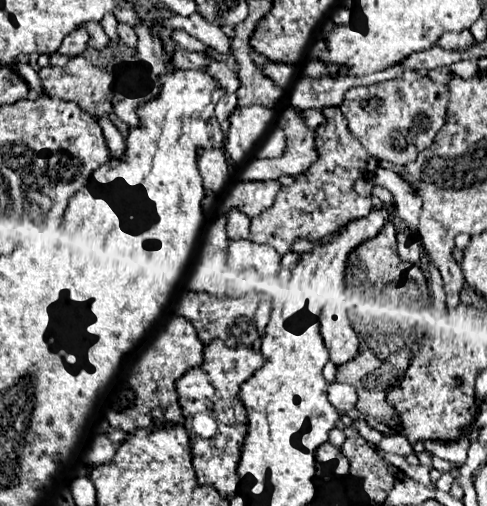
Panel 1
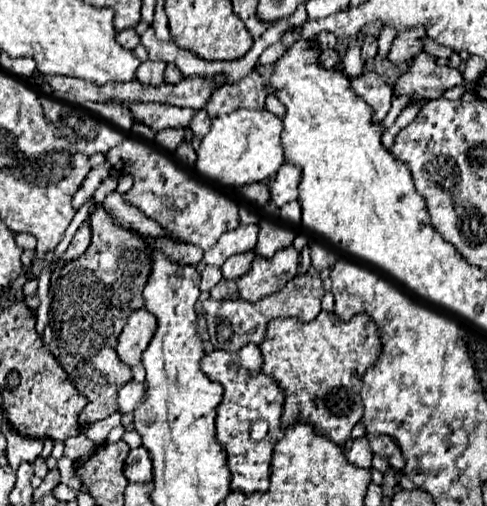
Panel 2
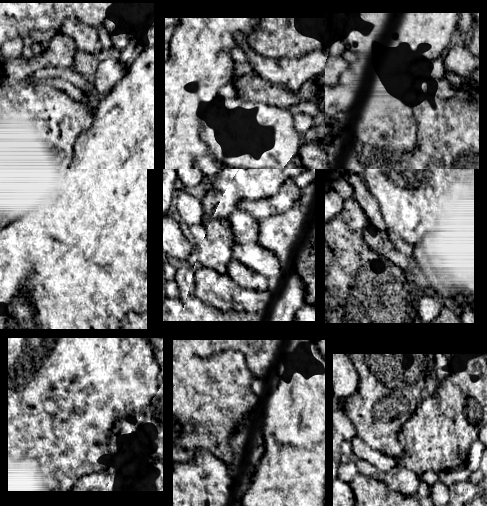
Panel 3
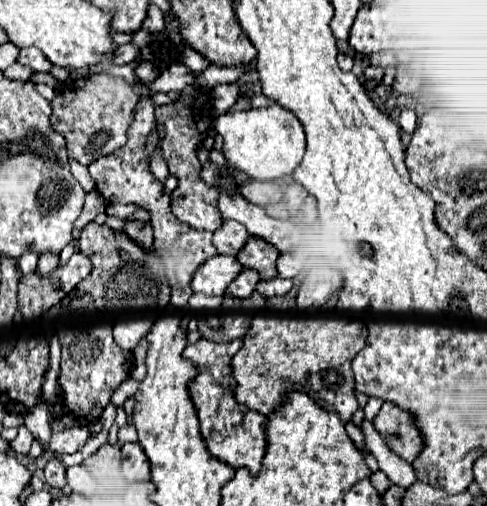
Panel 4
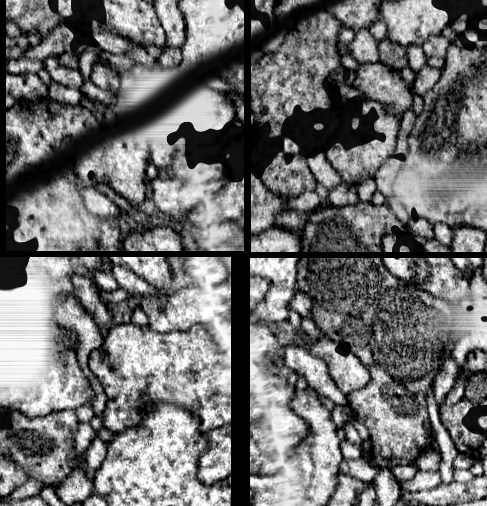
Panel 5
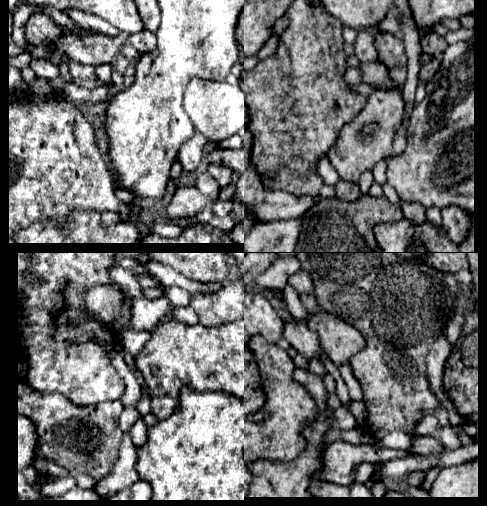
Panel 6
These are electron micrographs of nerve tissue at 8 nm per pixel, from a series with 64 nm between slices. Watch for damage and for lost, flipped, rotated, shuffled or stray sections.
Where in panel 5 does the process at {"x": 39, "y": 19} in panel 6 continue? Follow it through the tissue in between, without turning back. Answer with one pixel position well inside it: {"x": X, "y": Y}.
{"x": 64, "y": 39}

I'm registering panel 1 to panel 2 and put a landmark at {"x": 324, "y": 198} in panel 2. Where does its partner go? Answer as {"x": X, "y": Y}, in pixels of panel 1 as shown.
{"x": 179, "y": 192}

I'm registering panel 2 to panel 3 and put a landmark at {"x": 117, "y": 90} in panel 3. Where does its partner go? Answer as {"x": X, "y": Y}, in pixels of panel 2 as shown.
{"x": 368, "y": 110}

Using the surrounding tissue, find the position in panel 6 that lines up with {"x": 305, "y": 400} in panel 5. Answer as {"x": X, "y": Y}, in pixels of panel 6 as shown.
{"x": 304, "y": 372}

